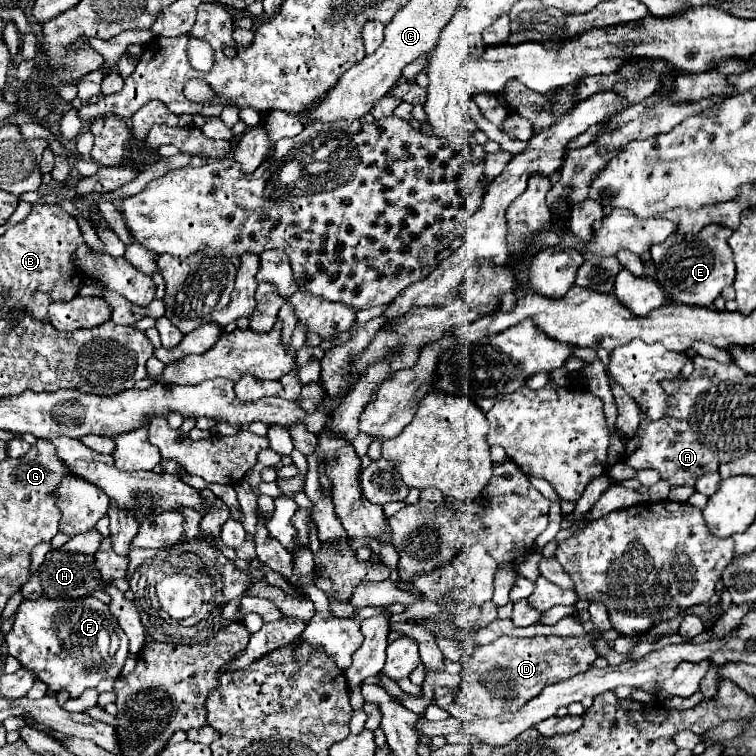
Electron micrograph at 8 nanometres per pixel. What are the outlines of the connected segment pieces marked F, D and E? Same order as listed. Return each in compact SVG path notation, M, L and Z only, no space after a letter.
M81 597L81 599L23 599L11 631L5 635L7 651L9 655L17 657L21 665L29 667L31 671L37 671L39 681L47 683L53 691L67 689L71 697L79 697L87 687L97 687L97 683L105 677L117 677L121 667L125 665L129 651L127 651L127 637L121 631L117 619L109 611L109 605L101 603L95 597Z
M503 635L491 645L477 645L471 655L461 659L461 689L459 703L479 717L495 717L505 711L517 711L533 699L543 687L571 679L577 673L591 669L597 653L589 637L531 637L519 639Z
M707 225L697 235L669 235L663 243L651 249L651 257L657 267L657 281L663 291L681 305L711 307L725 287L735 281L735 263L727 237L733 231L723 225Z

